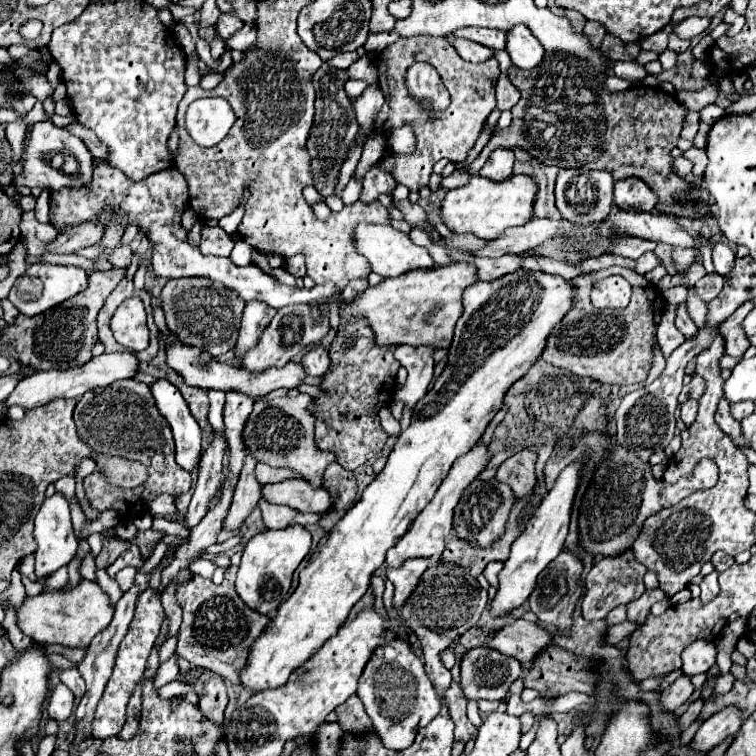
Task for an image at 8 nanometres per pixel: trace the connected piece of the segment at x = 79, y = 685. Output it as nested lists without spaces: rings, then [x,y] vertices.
[[[76,667],[64,669],[64,671],[60,673],[60,681],[74,693],[76,699],[82,699],[82,695],[84,695],[84,679],[82,679],[82,675],[76,671]]]

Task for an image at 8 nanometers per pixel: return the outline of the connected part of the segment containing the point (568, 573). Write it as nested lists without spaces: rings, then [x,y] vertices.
[[[562,551],[538,577],[538,585],[534,589],[534,593],[530,595],[528,603],[532,613],[536,613],[540,623],[546,625],[556,625],[558,629],[568,629],[572,623],[572,611],[576,607],[576,603],[582,597],[582,563],[574,557],[574,553],[570,551]]]

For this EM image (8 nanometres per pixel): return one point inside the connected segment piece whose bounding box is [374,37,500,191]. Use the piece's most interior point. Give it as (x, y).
(452, 133)

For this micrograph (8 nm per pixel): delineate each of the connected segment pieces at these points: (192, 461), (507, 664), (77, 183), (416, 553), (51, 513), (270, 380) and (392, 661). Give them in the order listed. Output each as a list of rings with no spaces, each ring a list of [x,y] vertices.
[[[158,379],[152,385],[152,393],[160,413],[172,427],[176,441],[176,463],[192,473],[202,457],[202,431],[192,417],[180,391],[166,379]]]
[[[490,647],[470,649],[462,659],[460,685],[468,699],[504,699],[510,685],[522,675],[518,659]]]
[[[50,121],[36,123],[32,129],[32,139],[30,139],[28,149],[26,149],[24,171],[22,171],[22,175],[18,175],[14,179],[14,183],[10,187],[12,189],[18,189],[18,187],[44,189],[44,187],[48,187],[50,191],[58,191],[64,187],[78,189],[78,187],[84,187],[92,181],[94,165],[96,165],[96,161],[92,159],[92,153],[76,135],[52,125]]]
[[[482,441],[476,443],[476,447],[472,447],[466,455],[462,455],[452,465],[448,477],[444,479],[442,487],[436,491],[434,499],[420,511],[420,515],[414,519],[406,535],[386,553],[386,565],[398,565],[398,561],[406,561],[410,557],[434,557],[434,555],[440,557],[446,545],[446,537],[452,533],[452,515],[454,515],[454,507],[460,501],[460,495],[488,467],[488,463],[490,463],[488,447]]]
[[[54,493],[54,497],[46,499],[44,505],[42,505],[42,509],[38,511],[38,515],[36,515],[36,527],[34,527],[34,539],[38,543],[38,549],[36,549],[36,567],[34,567],[34,573],[36,573],[38,581],[44,581],[56,569],[68,565],[74,559],[74,555],[78,551],[78,539],[74,537],[74,531],[72,531],[68,501],[60,493]]]
[[[178,339],[174,341],[166,341],[166,363],[168,367],[172,367],[176,373],[182,375],[184,383],[186,385],[192,385],[192,387],[200,387],[200,389],[218,389],[218,391],[238,391],[238,393],[244,393],[252,399],[256,397],[262,397],[274,389],[294,389],[302,383],[302,379],[306,377],[304,369],[300,363],[286,363],[284,367],[272,367],[272,369],[266,369],[262,373],[252,373],[248,371],[246,367],[242,365],[230,365],[230,363],[220,363],[216,361],[210,353],[206,351],[200,351],[198,347],[192,347],[192,345],[186,345]]]
[[[392,641],[390,645],[382,645],[374,651],[374,657],[370,657],[358,681],[356,695],[364,703],[364,709],[372,719],[372,727],[384,747],[394,751],[410,747],[418,729],[428,725],[442,707],[442,701],[424,671],[424,663],[412,653],[406,641]]]

